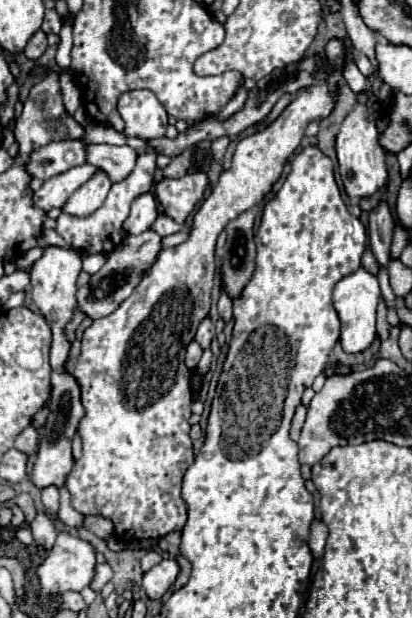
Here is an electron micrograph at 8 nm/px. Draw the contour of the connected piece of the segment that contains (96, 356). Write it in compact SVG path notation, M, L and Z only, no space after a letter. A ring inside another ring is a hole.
M329 85L301 89L279 119L267 129L241 139L231 167L221 173L219 183L195 213L187 241L163 249L151 269L141 275L133 293L111 315L93 321L83 333L79 361L73 371L85 409L77 429L83 441L83 455L75 461L75 467L67 477L67 491L71 493L71 507L81 515L101 515L111 519L115 525L115 537L159 539L185 527L187 503L181 499L181 483L185 471L193 463L193 443L189 437L191 373L185 367L185 349L193 341L199 323L209 315L217 235L229 221L263 201L273 183L281 177L285 161L299 147L305 127L315 119L327 117L335 105L335 97L337 95L329 91Z

